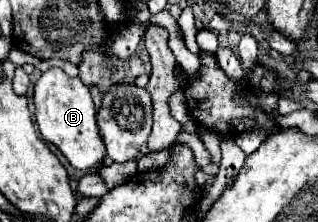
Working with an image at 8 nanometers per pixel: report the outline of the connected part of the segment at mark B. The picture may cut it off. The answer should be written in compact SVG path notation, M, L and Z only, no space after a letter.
M50 67L42 73L34 87L34 105L36 123L42 133L42 139L56 145L74 169L86 171L104 159L106 149L102 145L102 139L98 137L92 95L90 89L78 77L68 77L60 67Z

